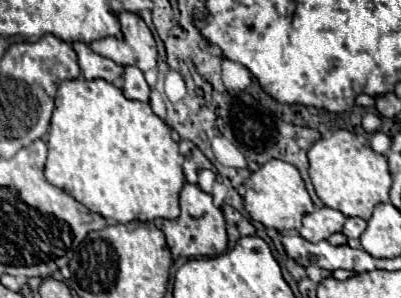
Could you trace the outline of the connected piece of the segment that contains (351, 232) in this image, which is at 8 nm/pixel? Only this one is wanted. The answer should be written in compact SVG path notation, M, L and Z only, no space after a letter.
M347 218L345 226L343 226L343 234L347 238L359 238L365 228L367 228L367 222L363 218Z

